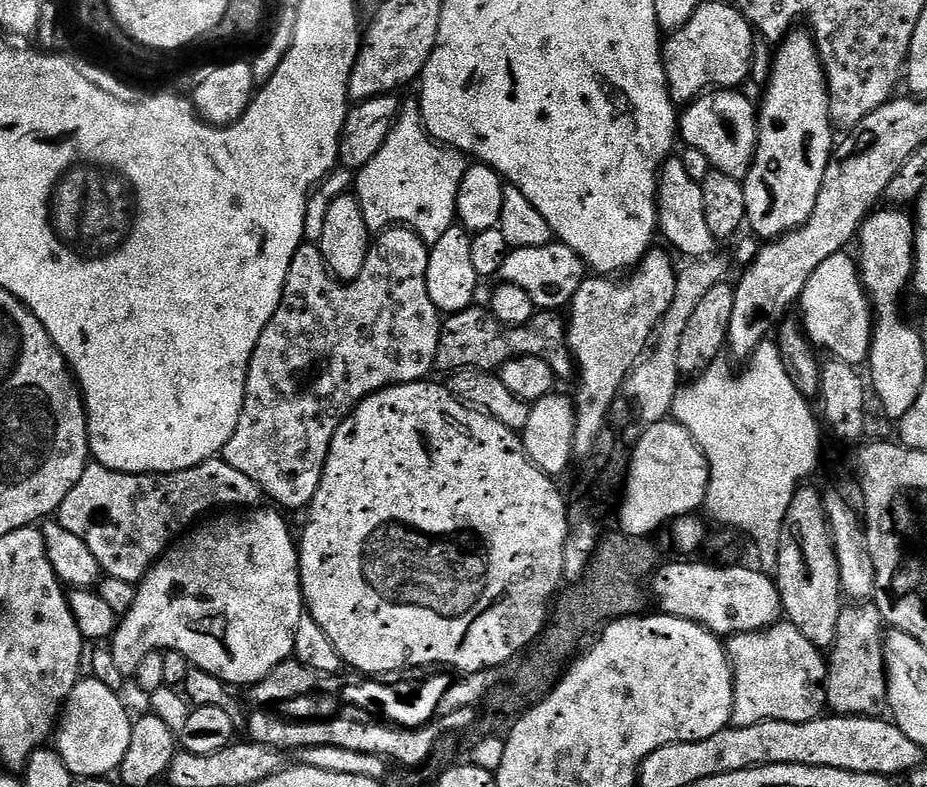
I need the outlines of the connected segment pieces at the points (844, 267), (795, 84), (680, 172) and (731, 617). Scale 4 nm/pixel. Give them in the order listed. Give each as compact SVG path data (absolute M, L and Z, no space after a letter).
M847 251L834 254L810 274L798 301L799 319L804 335L817 349L825 348L835 359L860 366L867 361L868 351L872 349L874 309L860 282L857 261L848 255Z
M793 30L779 41L777 50L775 49L772 59L772 68L769 74L768 83L763 89L763 99L758 104L758 127L756 130L756 153L752 159L752 165L748 171L748 175L744 177L742 183L744 193L746 194L746 221L747 227L753 228L757 232L755 235L761 241L767 242L775 240L777 236L784 236L787 232L792 232L796 228L800 228L810 218L810 214L814 214L814 202L818 202L818 190L822 190L822 178L826 174L826 166L832 157L832 149L834 147L834 139L832 140L832 132L834 133L834 125L832 123L832 115L830 114L830 98L828 97L828 79L824 73L824 64L820 61L820 50L816 47L815 40L812 39L811 31Z
M669 158L660 169L656 185L656 206L658 209L658 232L665 236L684 258L710 256L718 248L714 234L710 234L710 226L706 223L706 205L702 202L700 182L686 174L680 158Z
M703 563L657 567L650 580L650 592L656 595L663 615L700 624L720 638L735 636L737 632L762 632L781 619L780 595L775 579L764 576L755 567Z

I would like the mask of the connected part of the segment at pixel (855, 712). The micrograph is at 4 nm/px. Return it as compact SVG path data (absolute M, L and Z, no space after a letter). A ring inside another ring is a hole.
M860 602L855 606L841 607L838 626L836 627L836 642L832 645L830 655L826 660L828 666L827 707L833 713L842 716L876 716L879 713L879 708L883 709L887 705L888 676L884 673L884 642L882 639L885 632L884 619L877 610L875 603Z

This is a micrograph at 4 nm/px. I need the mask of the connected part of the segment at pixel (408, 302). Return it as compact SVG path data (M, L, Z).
M393 226L384 229L371 241L368 257L362 266L362 274L358 278L347 282L341 282L328 271L328 263L320 253L315 243L305 242L294 254L290 262L290 270L286 274L286 286L282 298L278 302L278 310L270 322L266 322L266 330L262 330L262 338L254 346L254 354L248 363L248 377L246 378L246 394L244 395L244 409L238 418L238 426L226 442L222 458L234 470L246 474L250 482L259 486L261 493L268 496L281 509L301 508L307 509L312 503L314 494L322 482L322 474L326 466L326 458L330 450L330 442L338 430L338 426L360 405L370 394L381 392L384 388L390 388L394 384L414 384L417 380L431 377L431 372L436 368L436 355L438 354L438 342L440 341L440 325L442 313L430 302L430 290L426 290L426 270L428 269L429 245L425 244L417 232L403 226Z

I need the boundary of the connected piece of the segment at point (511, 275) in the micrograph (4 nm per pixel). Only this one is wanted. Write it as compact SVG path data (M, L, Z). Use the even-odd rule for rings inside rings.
M553 242L533 248L513 248L502 262L499 279L513 284L530 294L533 305L540 310L564 310L571 305L578 286L586 278L584 259L570 246ZM561 308L561 309L560 309Z

